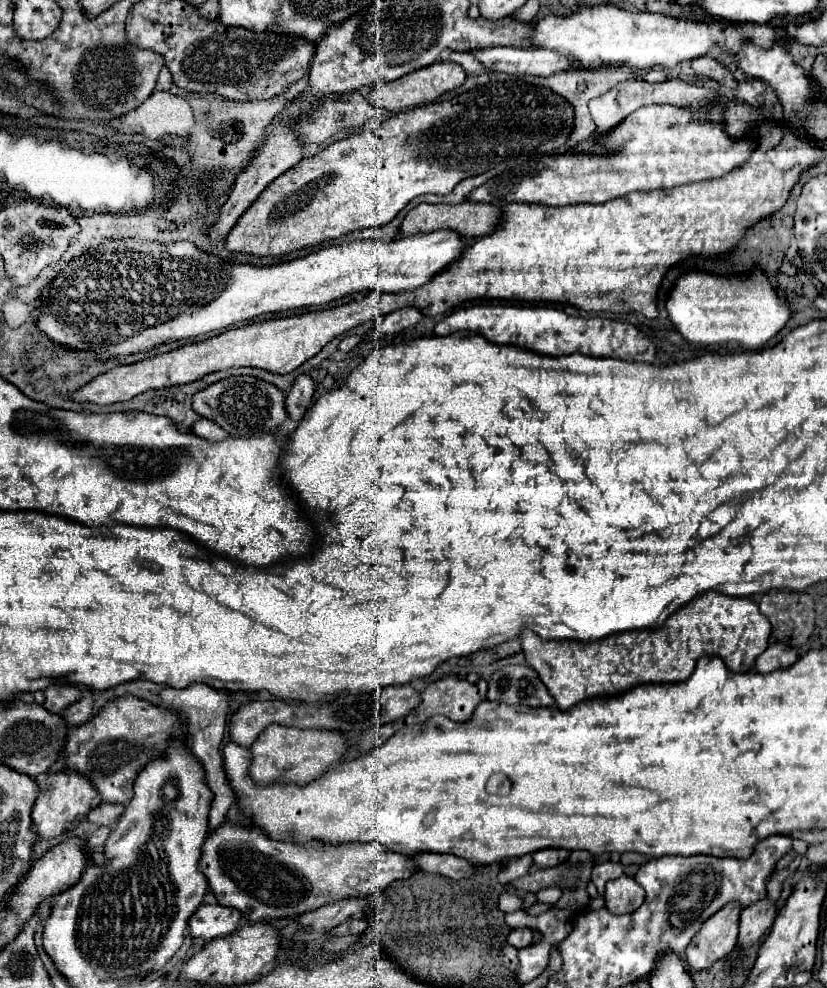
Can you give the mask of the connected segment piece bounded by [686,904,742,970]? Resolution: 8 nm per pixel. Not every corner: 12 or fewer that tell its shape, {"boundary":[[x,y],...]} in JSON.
{"boundary":[[726,904],[686,948],[688,966],[710,968],[736,948],[740,910]]}

